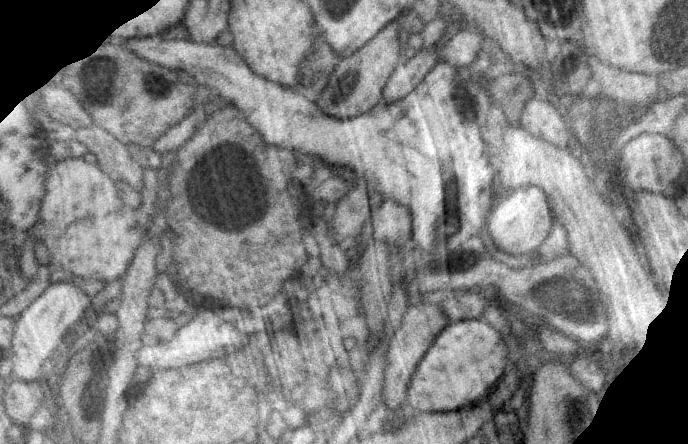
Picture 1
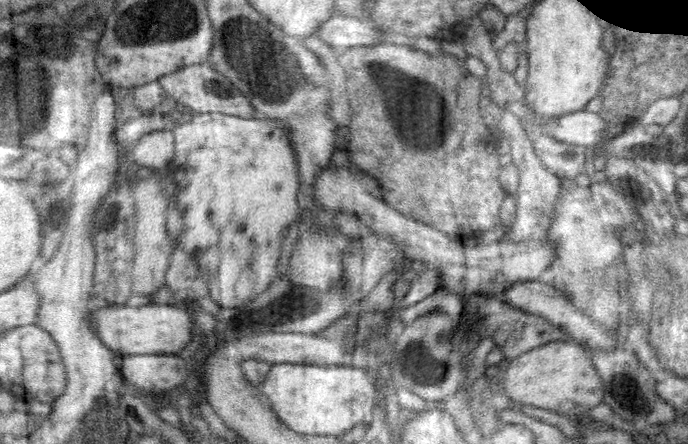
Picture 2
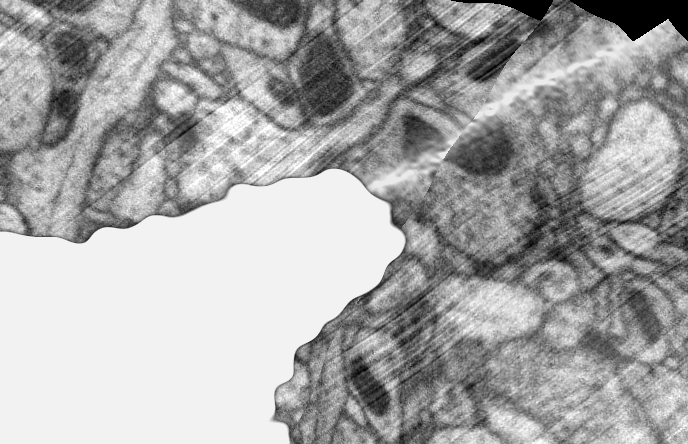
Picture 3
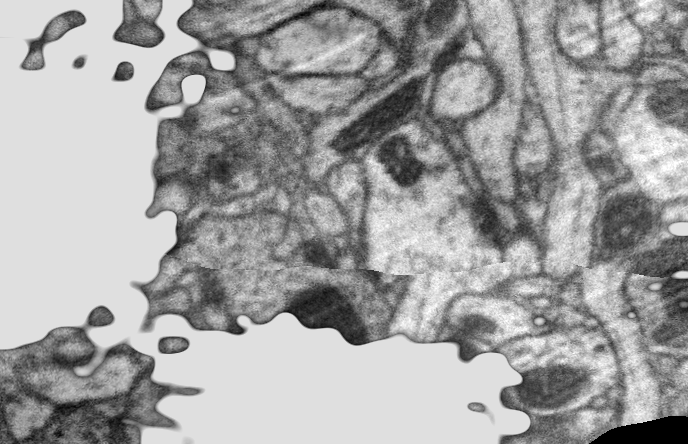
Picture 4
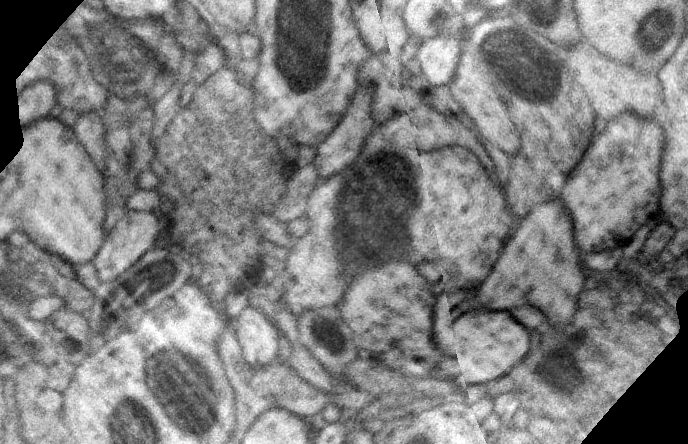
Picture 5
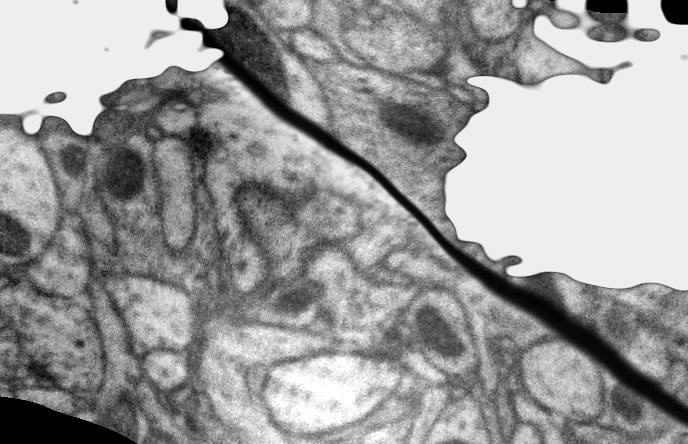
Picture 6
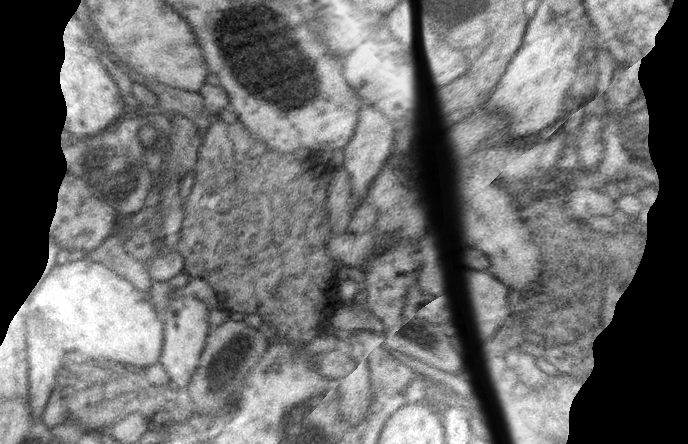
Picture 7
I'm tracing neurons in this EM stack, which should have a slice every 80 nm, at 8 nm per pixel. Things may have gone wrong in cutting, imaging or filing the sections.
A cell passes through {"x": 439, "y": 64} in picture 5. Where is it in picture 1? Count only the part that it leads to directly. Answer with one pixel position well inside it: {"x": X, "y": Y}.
{"x": 462, "y": 49}

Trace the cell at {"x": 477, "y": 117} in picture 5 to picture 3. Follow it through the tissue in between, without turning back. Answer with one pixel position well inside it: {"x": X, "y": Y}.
{"x": 136, "y": 204}

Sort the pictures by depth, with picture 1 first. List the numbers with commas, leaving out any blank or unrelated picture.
1, 4, 3, 2, 6, 7, 5

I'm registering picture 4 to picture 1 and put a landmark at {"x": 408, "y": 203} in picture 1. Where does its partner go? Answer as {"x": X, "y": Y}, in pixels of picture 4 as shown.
{"x": 375, "y": 193}

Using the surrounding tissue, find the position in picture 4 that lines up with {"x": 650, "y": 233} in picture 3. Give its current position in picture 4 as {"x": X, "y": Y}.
{"x": 110, "y": 391}

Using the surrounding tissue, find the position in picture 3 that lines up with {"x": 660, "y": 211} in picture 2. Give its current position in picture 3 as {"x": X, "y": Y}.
{"x": 656, "y": 338}

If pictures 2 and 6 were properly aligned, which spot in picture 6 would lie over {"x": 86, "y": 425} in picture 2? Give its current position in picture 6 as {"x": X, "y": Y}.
{"x": 111, "y": 412}

